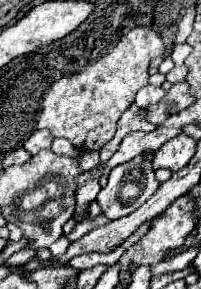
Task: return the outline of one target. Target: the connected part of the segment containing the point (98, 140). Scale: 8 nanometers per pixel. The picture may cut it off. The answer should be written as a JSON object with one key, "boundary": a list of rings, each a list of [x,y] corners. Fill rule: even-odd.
{"boundary":[[[138,26],[130,30],[126,36],[120,38],[110,54],[92,62],[86,70],[78,74],[56,80],[48,88],[38,112],[36,128],[46,128],[52,132],[52,136],[70,140],[72,146],[80,152],[100,150],[106,142],[114,138],[116,122],[122,112],[134,102],[136,92],[148,84],[150,60],[162,54],[164,42],[154,30],[150,30],[148,26]]]}

